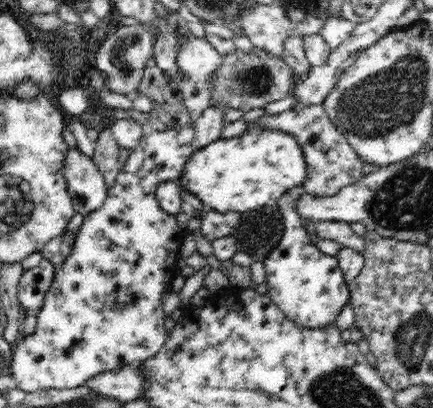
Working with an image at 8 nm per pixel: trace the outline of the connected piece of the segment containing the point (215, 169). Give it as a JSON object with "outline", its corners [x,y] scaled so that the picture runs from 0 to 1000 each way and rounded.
{"outline":[[[577,314],[550,338],[513,338],[483,348],[476,358],[443,370],[423,407],[420,426],[406,439],[418,458],[471,498],[480,515],[508,525],[557,522],[594,515],[647,485],[679,456],[697,453],[707,431],[700,365],[684,341],[649,319]]]}

